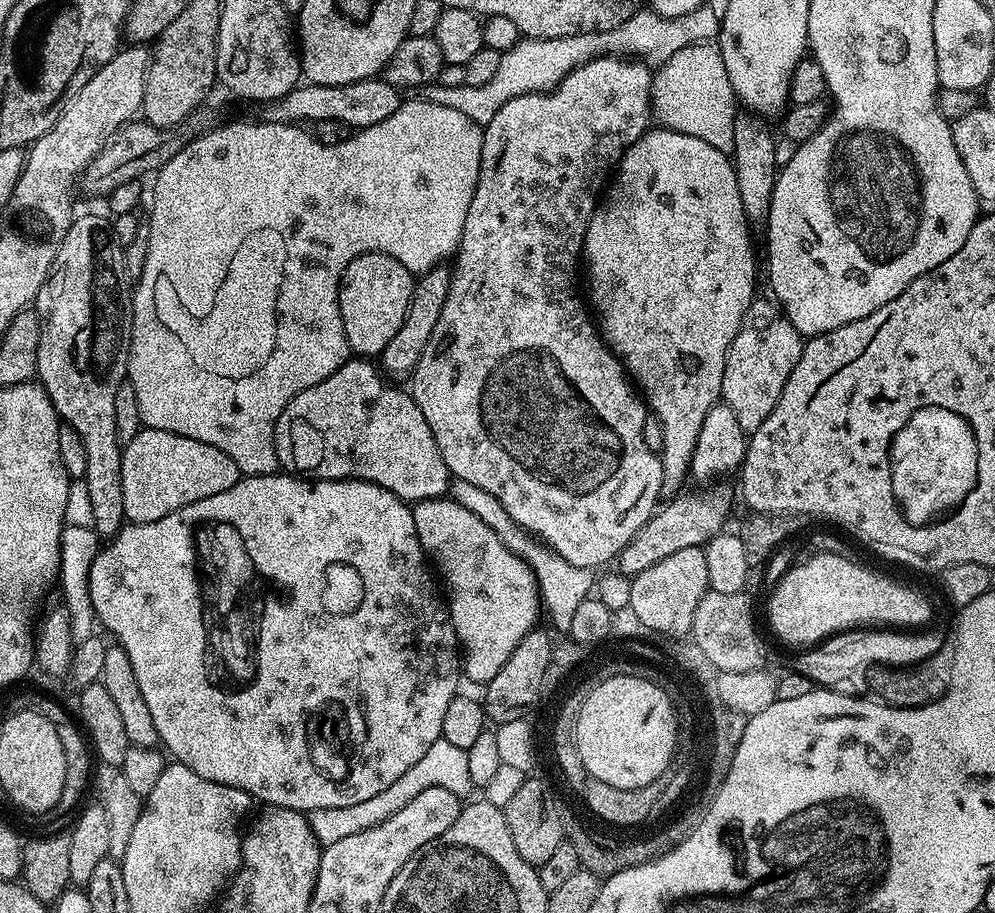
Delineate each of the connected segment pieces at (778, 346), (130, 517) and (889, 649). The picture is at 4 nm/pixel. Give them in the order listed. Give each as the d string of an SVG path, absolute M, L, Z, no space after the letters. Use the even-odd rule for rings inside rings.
M753 299L747 308L739 332L728 348L726 366L723 368L723 401L734 410L738 426L746 434L754 433L766 422L770 411L777 405L786 380L798 364L804 345L803 337L771 299Z
M141 427L140 432L127 440L122 448L122 506L125 521L134 524L158 522L158 518L166 518L166 514L174 514L174 510L182 510L182 506L190 506L190 502L230 490L230 486L237 484L240 479L242 474L238 466L234 466L234 458L222 450L206 446L206 442L198 442L194 438L170 434L166 430Z
M859 628L849 629L817 646L799 651L800 653L790 664L791 671L804 674L815 685L825 687L828 682L850 676L856 668L867 673L875 666L908 667L920 664L928 657L932 657L946 643L946 636L940 630L897 630L889 628Z

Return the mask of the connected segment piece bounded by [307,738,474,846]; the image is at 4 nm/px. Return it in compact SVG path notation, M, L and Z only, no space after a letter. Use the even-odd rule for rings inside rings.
M443 738L434 742L402 778L386 790L381 790L379 794L374 794L374 798L366 798L366 802L357 802L355 806L334 806L326 810L314 810L307 813L308 825L314 834L314 838L322 846L333 844L340 841L341 838L350 838L350 834L358 834L362 830L370 830L370 826L378 826L390 814L402 810L410 798L422 794L422 790L430 790L430 786L442 786L442 790L450 790L455 796L467 797L468 791L473 791L474 786L470 782L470 765L466 762L466 751L458 746L453 746L451 742L446 742Z

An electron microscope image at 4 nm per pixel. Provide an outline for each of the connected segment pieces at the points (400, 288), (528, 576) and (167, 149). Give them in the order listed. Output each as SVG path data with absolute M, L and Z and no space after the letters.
M367 252L346 266L340 279L338 302L349 349L357 357L379 357L386 342L398 334L398 326L402 326L402 318L406 318L415 285L413 272L396 254Z
M417 500L411 510L420 545L438 576L440 571L442 584L444 579L448 612L462 653L463 675L485 686L502 669L524 636L537 627L540 612L542 616L534 574L527 562L515 556L478 514L470 514L456 500Z
M129 122L112 137L110 143L103 148L82 177L82 188L88 192L112 192L122 182L143 177L143 172L155 173L174 154L178 154L186 143L186 136L180 130L155 128L147 122Z

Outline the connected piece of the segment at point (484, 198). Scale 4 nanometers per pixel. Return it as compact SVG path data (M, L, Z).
M597 56L566 74L566 78L562 78L562 82L548 92L531 92L510 98L510 102L506 102L506 106L502 106L502 110L498 110L498 114L494 114L494 118L483 125L480 173L470 210L466 210L466 226L462 230L460 246L454 256L456 272L454 268L451 273L452 285L446 294L442 314L434 326L434 334L430 334L430 342L426 342L426 350L422 350L422 358L410 377L412 397L416 399L418 410L422 410L426 422L430 422L430 430L434 430L434 442L438 442L438 450L449 473L457 480L471 482L473 486L494 494L494 498L506 506L506 514L510 514L518 526L526 529L547 548L562 554L566 562L593 570L599 569L599 564L611 565L615 561L626 542L630 542L636 531L652 517L658 507L656 499L662 496L662 462L659 455L646 446L646 438L642 438L645 401L630 383L620 359L598 335L585 297L584 300L580 297L575 284L580 264L582 268L586 230L590 218L596 212L598 197L623 158L625 148L641 140L653 123L653 75L653 69L643 59Z

